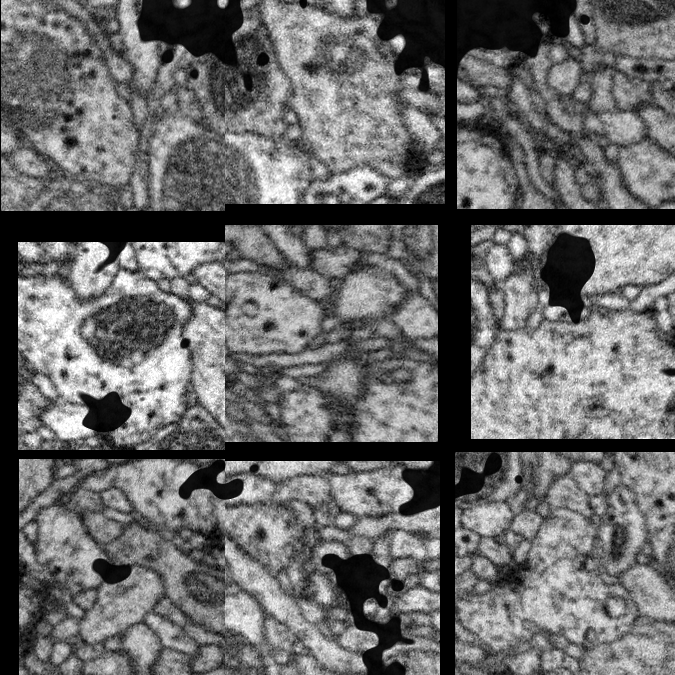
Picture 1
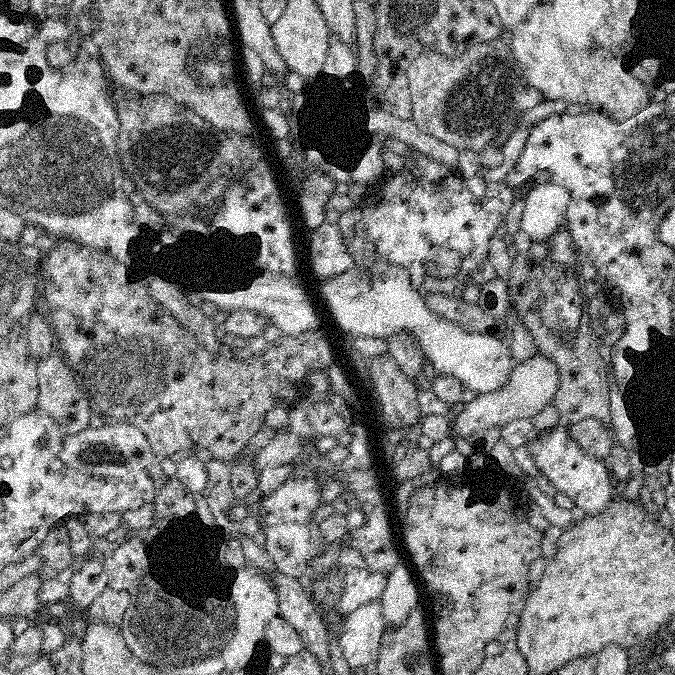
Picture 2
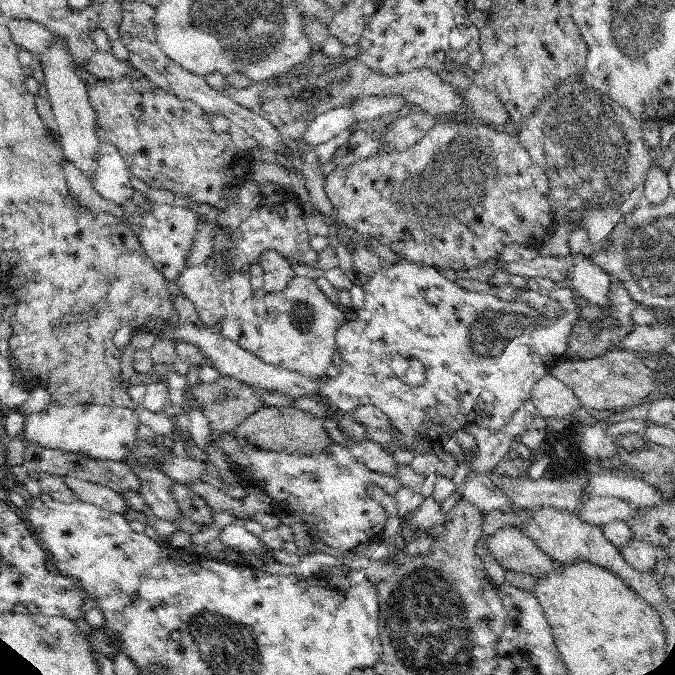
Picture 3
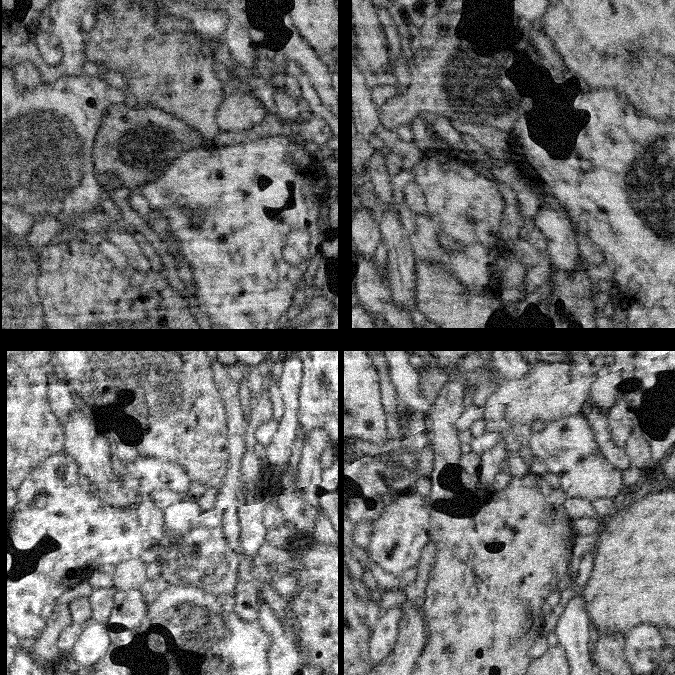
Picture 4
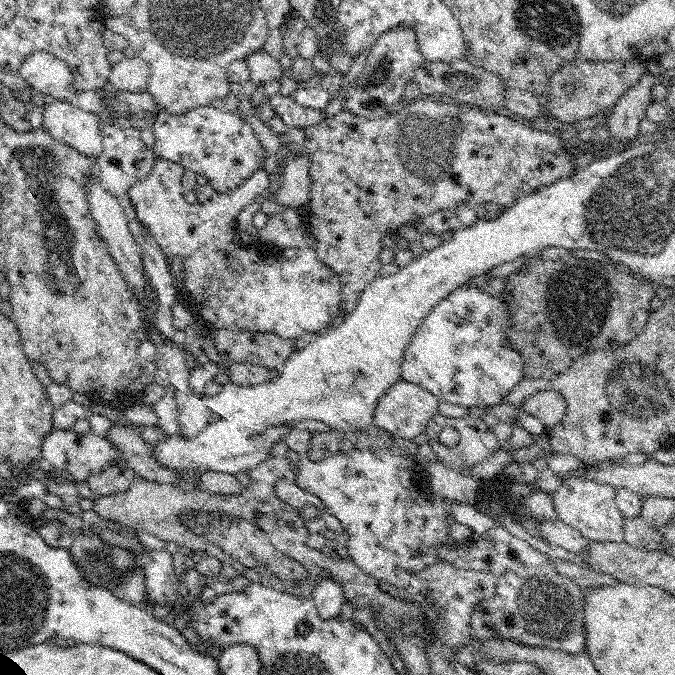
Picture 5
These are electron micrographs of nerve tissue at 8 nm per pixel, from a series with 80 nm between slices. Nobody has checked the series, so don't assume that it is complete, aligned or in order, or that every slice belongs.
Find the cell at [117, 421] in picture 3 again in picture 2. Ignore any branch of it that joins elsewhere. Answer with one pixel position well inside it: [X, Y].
[573, 472]

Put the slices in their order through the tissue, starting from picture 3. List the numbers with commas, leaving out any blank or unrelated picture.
3, 4, 1, 2, 5

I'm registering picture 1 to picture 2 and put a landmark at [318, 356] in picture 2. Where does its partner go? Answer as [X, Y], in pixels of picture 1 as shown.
[255, 373]

